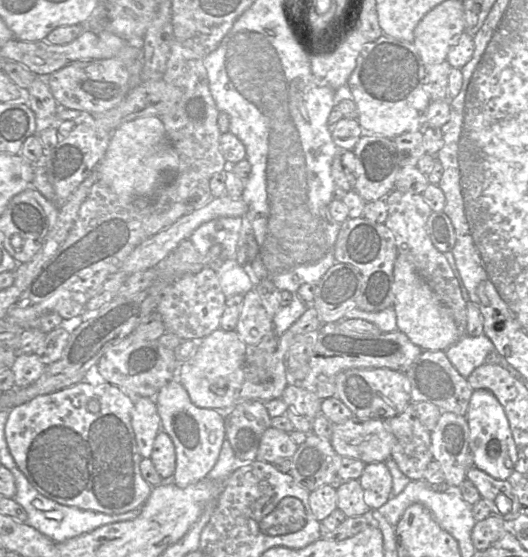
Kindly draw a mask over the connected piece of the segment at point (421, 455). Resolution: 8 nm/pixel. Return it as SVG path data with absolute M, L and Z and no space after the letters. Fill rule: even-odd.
M410 403L401 414L384 420L395 436L391 458L411 481L423 480L433 459L431 432L420 421L414 404Z

